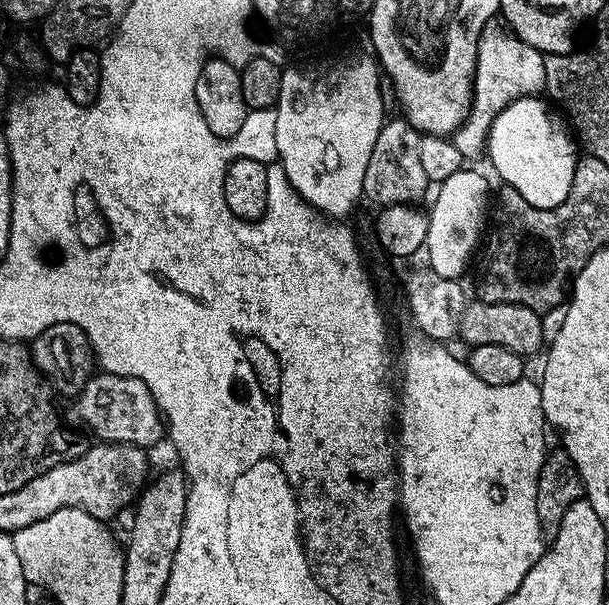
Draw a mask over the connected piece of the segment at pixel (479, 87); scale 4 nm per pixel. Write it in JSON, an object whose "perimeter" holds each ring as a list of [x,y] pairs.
{"perimeter":[[[501,22],[484,25],[478,38],[478,68],[474,71],[474,99],[470,103],[468,117],[454,132],[452,138],[460,149],[463,160],[470,161],[486,149],[486,135],[492,121],[512,101],[529,95],[537,96],[546,86],[546,56],[520,41],[514,32]]]}

